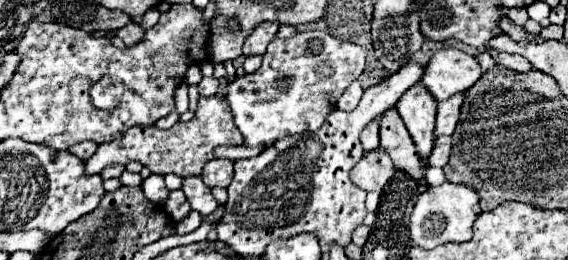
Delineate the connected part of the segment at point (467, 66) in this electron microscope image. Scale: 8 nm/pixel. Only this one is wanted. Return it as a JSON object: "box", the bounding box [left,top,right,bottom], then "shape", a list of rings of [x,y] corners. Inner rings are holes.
{"box":[422,49,482,101],"shape":[[[440,49],[432,55],[422,83],[436,101],[444,101],[454,93],[468,91],[482,77],[482,67],[476,57],[460,49]]]}

